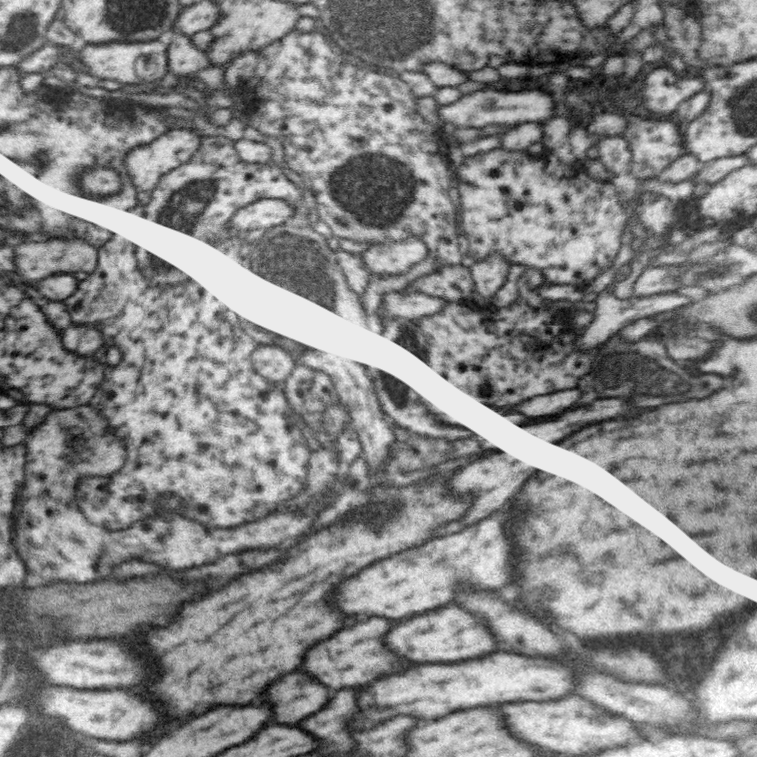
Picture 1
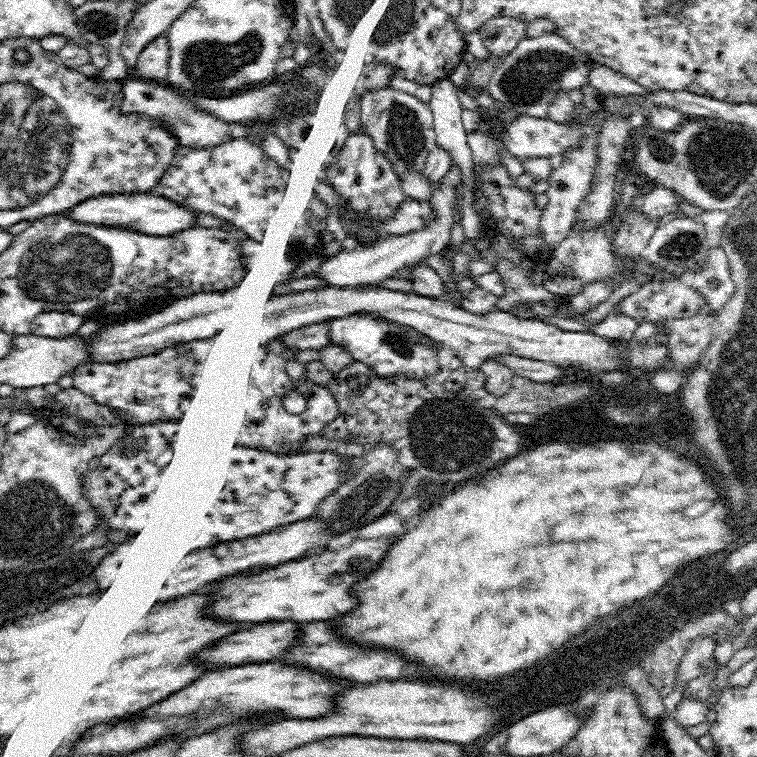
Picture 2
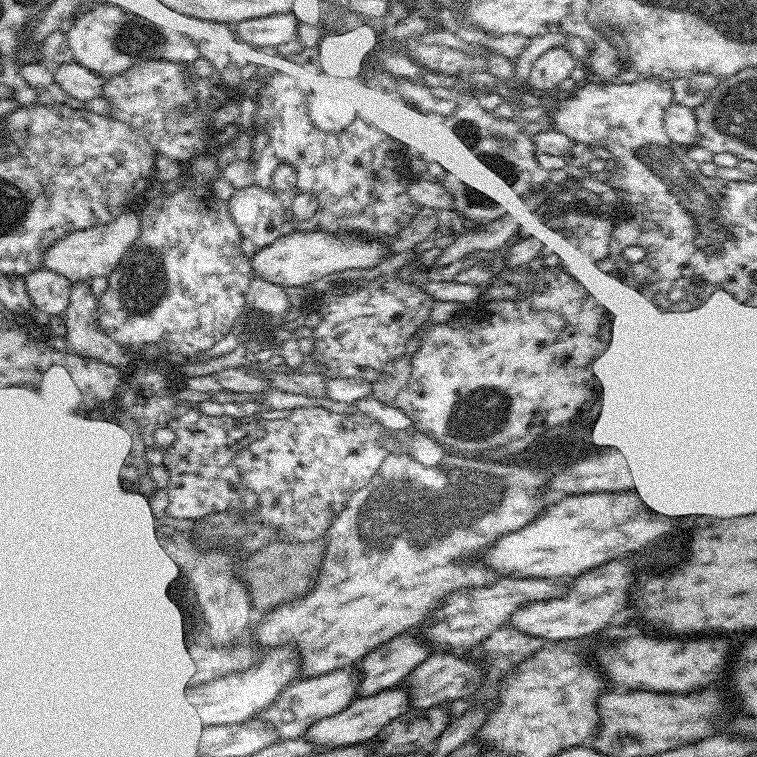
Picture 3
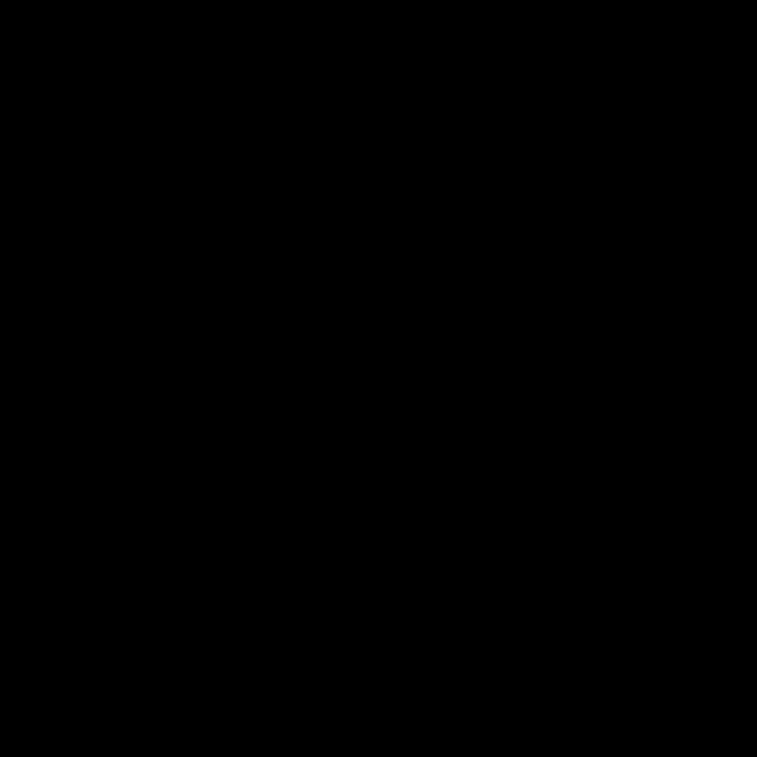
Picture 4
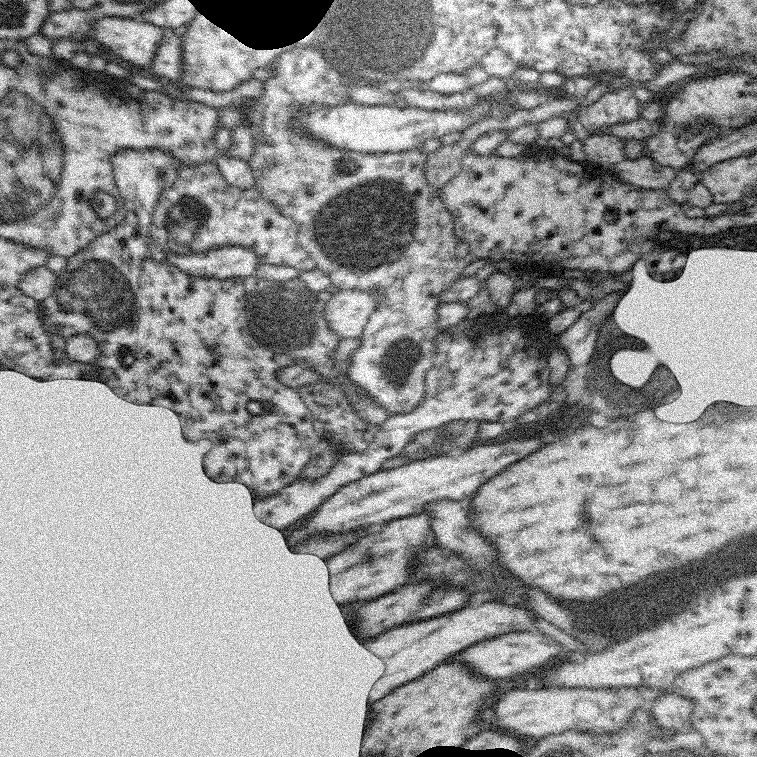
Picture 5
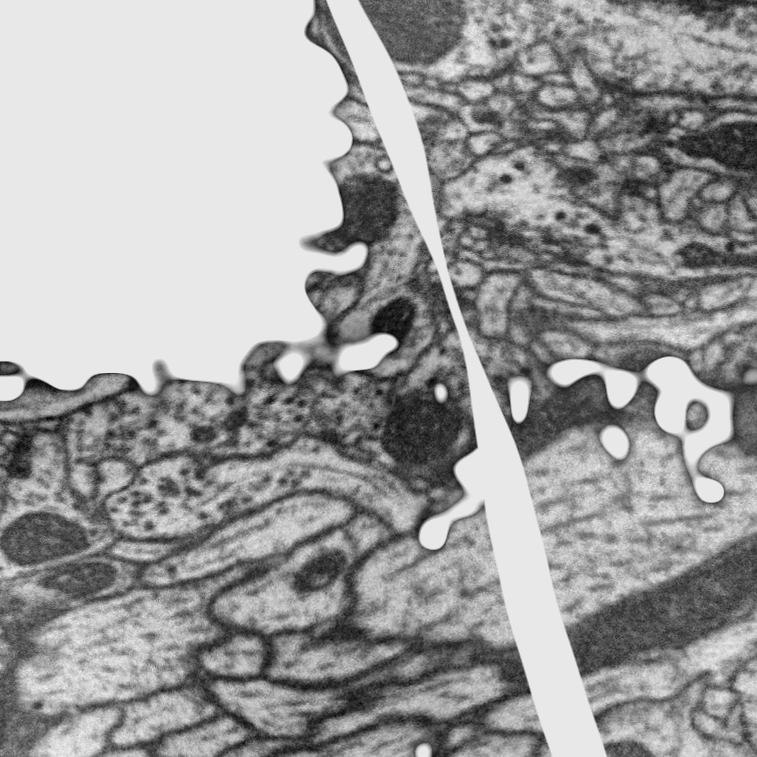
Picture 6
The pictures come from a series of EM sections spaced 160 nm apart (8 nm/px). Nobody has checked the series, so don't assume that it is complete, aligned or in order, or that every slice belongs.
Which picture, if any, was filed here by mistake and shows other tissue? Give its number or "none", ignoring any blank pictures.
none

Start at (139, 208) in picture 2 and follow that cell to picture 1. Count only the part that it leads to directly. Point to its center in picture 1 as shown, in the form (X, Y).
(265, 214)

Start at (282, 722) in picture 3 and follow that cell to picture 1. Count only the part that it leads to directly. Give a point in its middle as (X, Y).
(177, 750)

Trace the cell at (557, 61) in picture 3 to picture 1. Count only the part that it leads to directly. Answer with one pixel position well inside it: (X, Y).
(596, 7)

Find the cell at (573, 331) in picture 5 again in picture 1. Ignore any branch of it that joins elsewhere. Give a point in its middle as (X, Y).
(612, 315)

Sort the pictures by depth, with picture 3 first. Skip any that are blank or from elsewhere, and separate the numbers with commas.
3, 1, 5, 6, 2

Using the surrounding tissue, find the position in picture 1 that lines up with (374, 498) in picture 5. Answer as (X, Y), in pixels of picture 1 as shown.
(366, 517)

